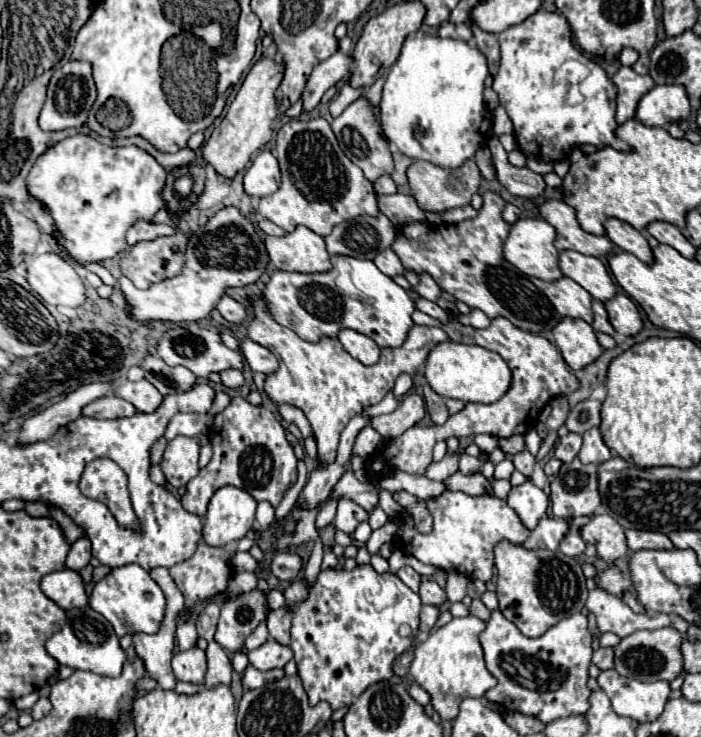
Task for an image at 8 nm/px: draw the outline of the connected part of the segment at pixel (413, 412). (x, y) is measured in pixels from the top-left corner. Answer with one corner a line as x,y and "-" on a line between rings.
408,394
402,404
392,412
392,414
384,414
384,416
376,416
372,420
372,428
376,432
382,434
382,438
390,440
400,436
402,432
406,432
408,428
412,428
414,424
418,424
426,414
426,406
424,406
424,398
418,394

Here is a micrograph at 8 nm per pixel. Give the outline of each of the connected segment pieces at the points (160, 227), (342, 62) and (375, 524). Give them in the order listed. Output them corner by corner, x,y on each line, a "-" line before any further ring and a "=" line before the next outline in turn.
138,222
134,224
128,234
126,234
126,242
138,244
140,240
156,240
160,236
174,236
174,228
172,226
164,226
164,224
150,224
150,222
=
338,50
336,54
332,54
328,60
320,62
314,68
314,72
312,72
312,76
310,76
310,80
308,80
308,84
306,84
304,92
302,92
306,112
314,110
318,106
320,98
324,96
324,92
330,86
336,86
344,76
350,74
352,62
354,60
352,60
350,54
344,54
344,52
=
378,506
372,512
369,513
369,525
373,530
385,525
388,522
388,516
386,513

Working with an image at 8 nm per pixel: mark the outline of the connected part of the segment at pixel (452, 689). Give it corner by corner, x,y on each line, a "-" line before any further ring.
470,614
464,618
452,618
448,624
440,626
416,646
410,666
410,678
416,680
430,694
430,702
442,720
454,720
458,716
460,700
468,696
482,698
486,690
496,684
496,678
486,670
484,652
478,640
484,628
486,624

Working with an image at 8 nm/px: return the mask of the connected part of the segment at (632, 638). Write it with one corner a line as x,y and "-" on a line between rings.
672,626
660,628
660,630
638,630
626,638
620,640
618,648
614,648
614,670
620,676
634,678
640,682
656,682
656,680
666,680
672,682
674,678
684,674
682,668
682,656
680,656
680,644
682,644
682,634
674,630

